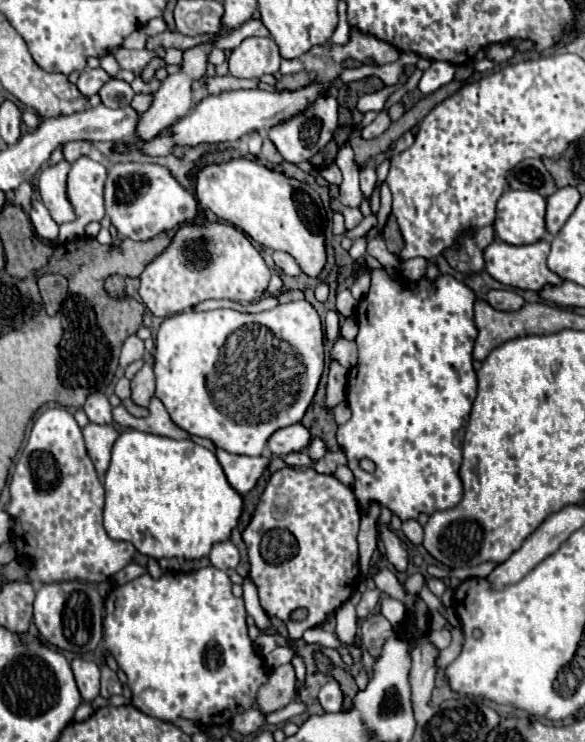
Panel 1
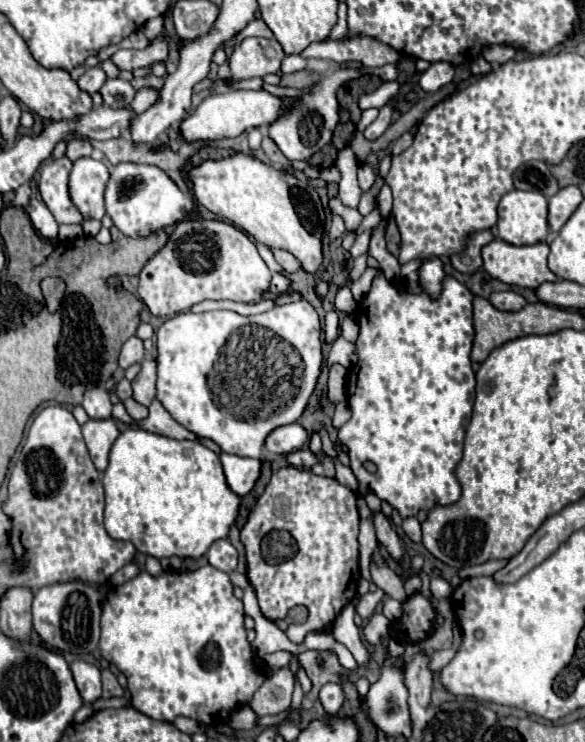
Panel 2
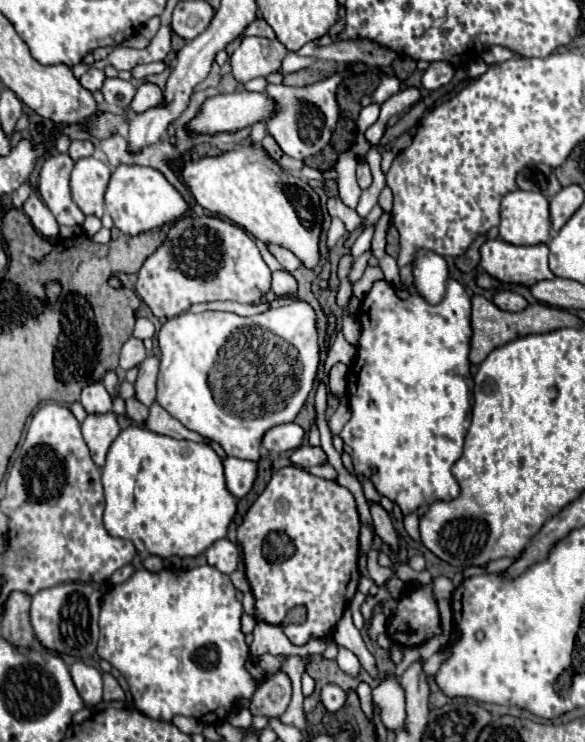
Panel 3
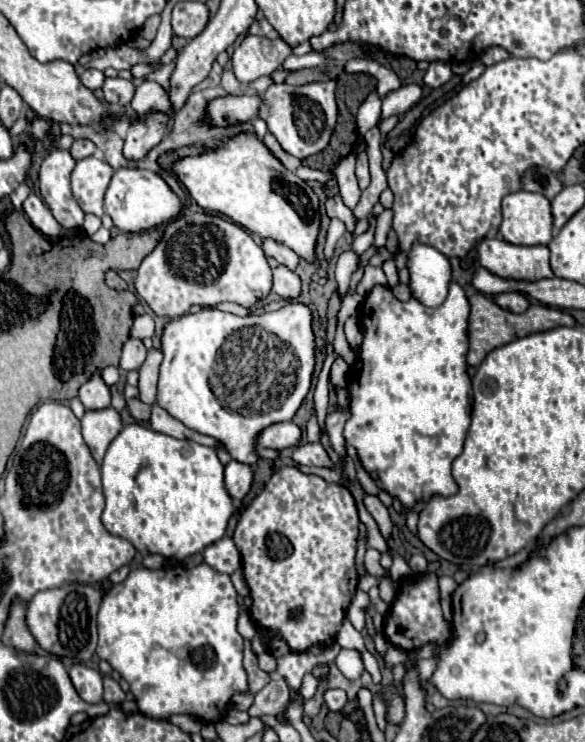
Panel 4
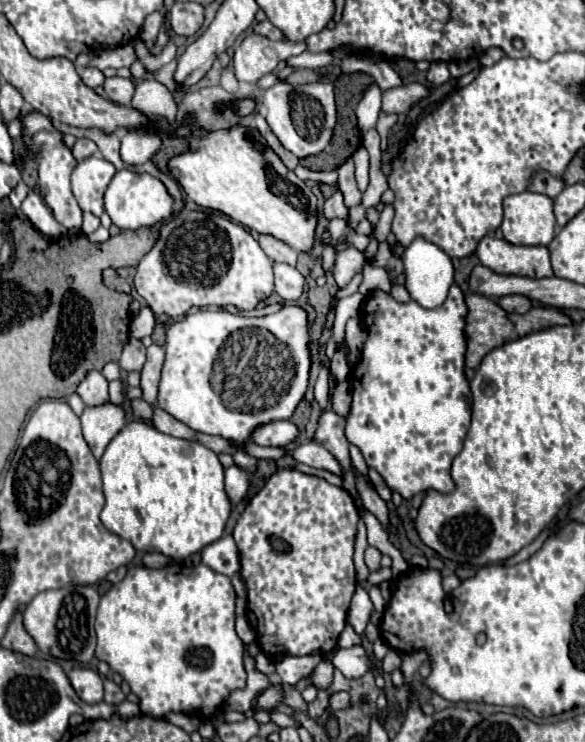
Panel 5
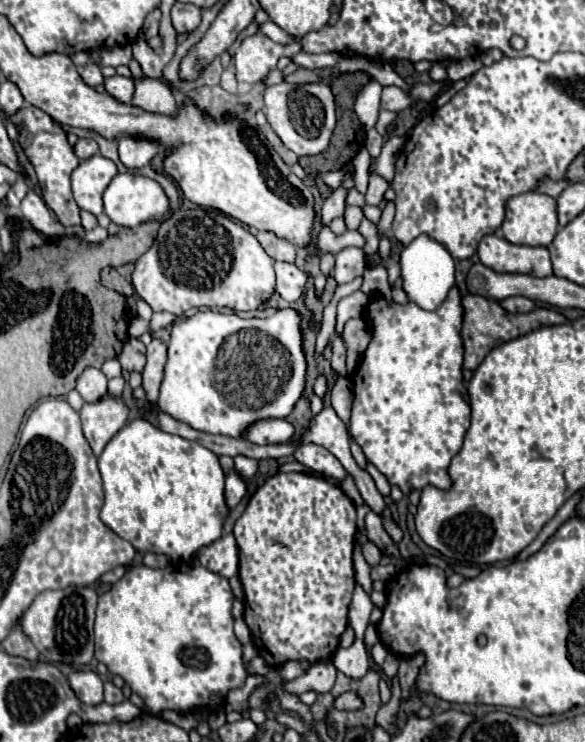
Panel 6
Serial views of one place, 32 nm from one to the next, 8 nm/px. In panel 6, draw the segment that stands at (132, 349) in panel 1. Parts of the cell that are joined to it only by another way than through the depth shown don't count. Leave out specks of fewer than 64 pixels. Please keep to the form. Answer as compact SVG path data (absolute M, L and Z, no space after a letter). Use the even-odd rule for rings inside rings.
M130 338L124 348L122 348L122 354L118 356L120 364L124 370L128 372L142 372L144 370L144 364L146 364L146 346L136 340L136 338Z

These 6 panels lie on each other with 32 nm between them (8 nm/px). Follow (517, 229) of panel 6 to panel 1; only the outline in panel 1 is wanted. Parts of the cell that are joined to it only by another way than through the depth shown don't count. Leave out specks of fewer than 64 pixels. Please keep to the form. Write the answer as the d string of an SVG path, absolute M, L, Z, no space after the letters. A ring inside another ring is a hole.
M508 190L498 200L494 230L508 244L534 244L546 238L546 200L534 190Z

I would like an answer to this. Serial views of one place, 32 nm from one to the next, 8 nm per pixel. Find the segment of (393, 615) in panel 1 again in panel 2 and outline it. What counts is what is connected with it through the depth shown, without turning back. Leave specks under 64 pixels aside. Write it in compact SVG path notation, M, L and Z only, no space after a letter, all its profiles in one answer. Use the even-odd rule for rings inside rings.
M386 598L384 600L384 616L388 618L388 620L398 620L400 618L400 614L402 614L402 608L400 608L400 602L398 600L390 600L390 598Z

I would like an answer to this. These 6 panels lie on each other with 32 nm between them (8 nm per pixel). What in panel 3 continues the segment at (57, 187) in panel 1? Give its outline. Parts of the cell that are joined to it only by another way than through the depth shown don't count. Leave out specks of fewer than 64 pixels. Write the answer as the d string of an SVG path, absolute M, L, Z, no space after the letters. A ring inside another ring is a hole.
M64 152L50 154L40 170L38 190L60 226L82 226L84 222L84 214L70 196L68 182L72 168L74 160Z

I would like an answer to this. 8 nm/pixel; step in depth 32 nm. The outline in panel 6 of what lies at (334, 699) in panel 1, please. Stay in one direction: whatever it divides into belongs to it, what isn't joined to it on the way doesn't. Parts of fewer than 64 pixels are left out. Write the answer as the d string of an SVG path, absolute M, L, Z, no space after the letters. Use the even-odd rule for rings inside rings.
M346 692L346 694L338 696L336 702L334 702L334 706L336 706L338 710L362 710L362 708L364 708L362 698L360 698L356 692Z

